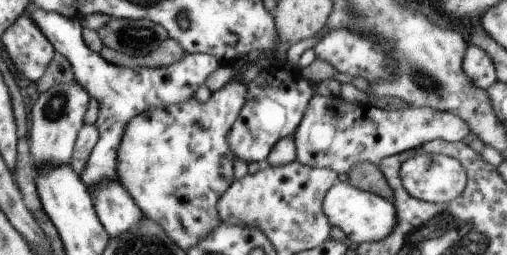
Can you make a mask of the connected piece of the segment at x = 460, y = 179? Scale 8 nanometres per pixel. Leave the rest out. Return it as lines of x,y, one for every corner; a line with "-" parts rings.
420,154
407,158
399,166
399,180
403,189
415,199
433,204
455,200
466,188
467,175
462,164
455,157
447,155

